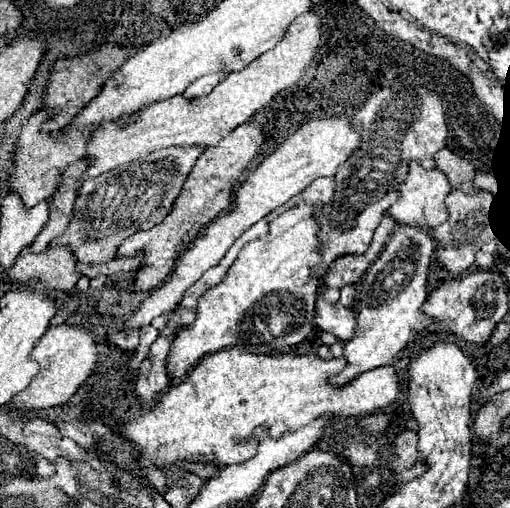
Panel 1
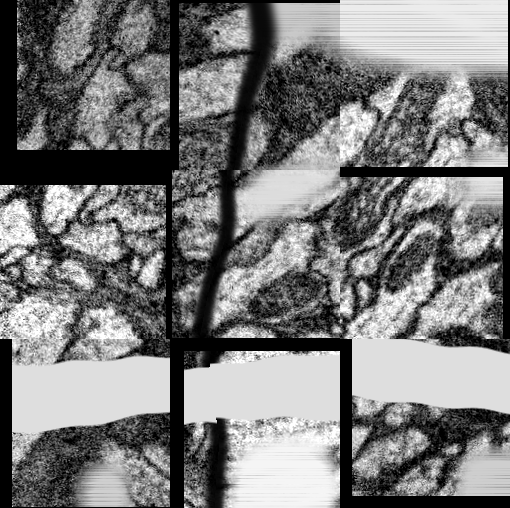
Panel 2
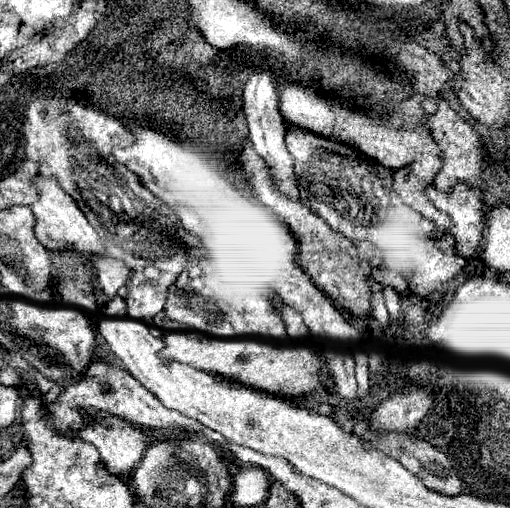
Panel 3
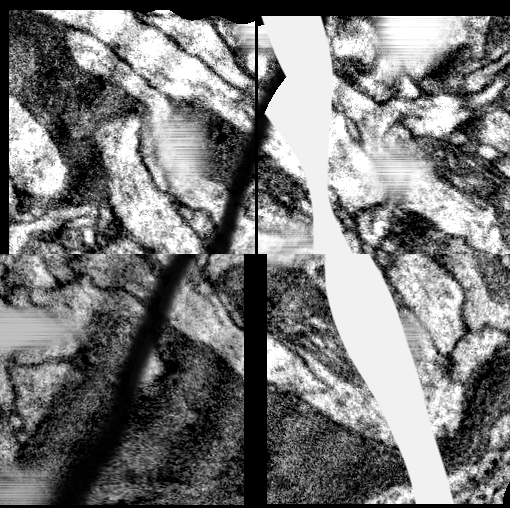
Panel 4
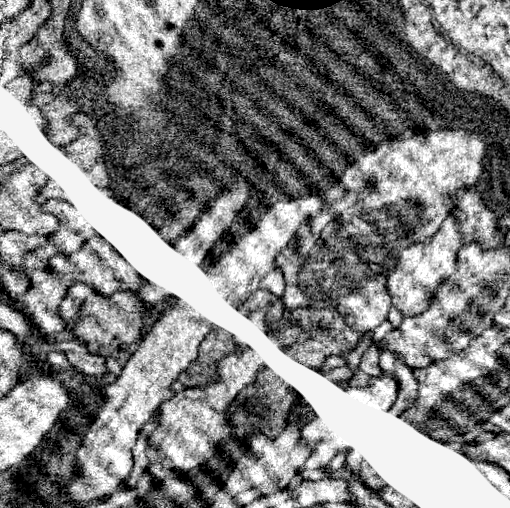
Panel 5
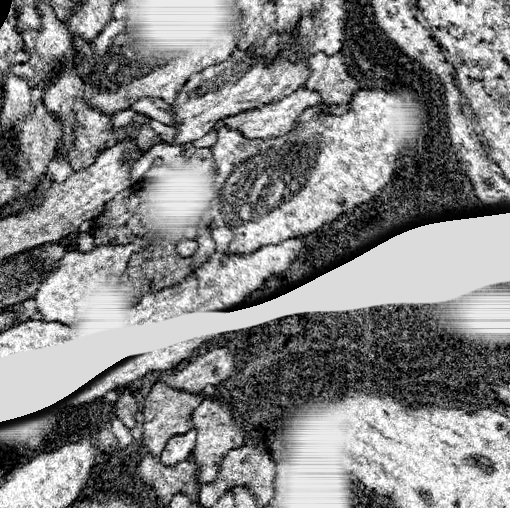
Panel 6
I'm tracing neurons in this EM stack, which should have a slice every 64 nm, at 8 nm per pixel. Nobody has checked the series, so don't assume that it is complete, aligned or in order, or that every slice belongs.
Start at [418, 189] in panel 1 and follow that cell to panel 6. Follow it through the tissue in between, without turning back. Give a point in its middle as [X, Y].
[271, 120]

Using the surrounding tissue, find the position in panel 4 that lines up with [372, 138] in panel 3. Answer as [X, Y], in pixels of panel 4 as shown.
[94, 401]

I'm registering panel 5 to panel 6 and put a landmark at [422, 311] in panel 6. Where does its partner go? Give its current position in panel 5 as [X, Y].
[287, 89]

